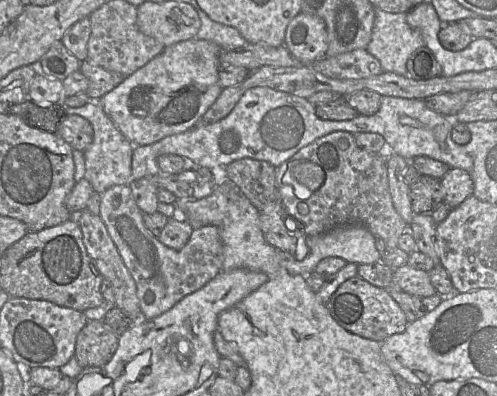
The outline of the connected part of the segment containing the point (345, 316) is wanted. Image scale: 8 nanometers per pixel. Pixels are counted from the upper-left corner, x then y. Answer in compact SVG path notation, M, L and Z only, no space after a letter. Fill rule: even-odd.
M359 275L344 281L326 306L331 316L345 330L376 341L382 341L392 334L403 332L409 323L404 311L387 289L372 285Z

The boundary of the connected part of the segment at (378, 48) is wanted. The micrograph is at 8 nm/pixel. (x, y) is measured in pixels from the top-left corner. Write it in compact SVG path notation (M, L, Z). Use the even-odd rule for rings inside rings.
M374 8L375 18L371 40L366 50L373 55L382 67L383 72L392 72L402 76L408 76L406 63L412 53L424 46L424 40L419 30L412 28L406 21L405 12L391 13Z

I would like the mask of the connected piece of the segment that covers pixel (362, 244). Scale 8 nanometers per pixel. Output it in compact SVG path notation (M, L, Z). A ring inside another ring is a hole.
M362 225L339 226L323 234L306 235L305 242L309 252L302 260L297 260L291 253L278 249L281 264L292 275L306 276L314 271L322 259L331 256L356 264L377 262L382 257L375 246L375 235Z

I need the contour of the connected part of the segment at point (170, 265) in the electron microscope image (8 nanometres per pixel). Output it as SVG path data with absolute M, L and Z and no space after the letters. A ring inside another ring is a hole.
M114 185L100 194L99 216L104 222L122 261L135 281L143 319L153 319L170 310L181 299L202 288L222 271L223 245L218 226L207 224L195 228L181 249L169 248L146 228L143 221L144 213L137 206L129 185Z

